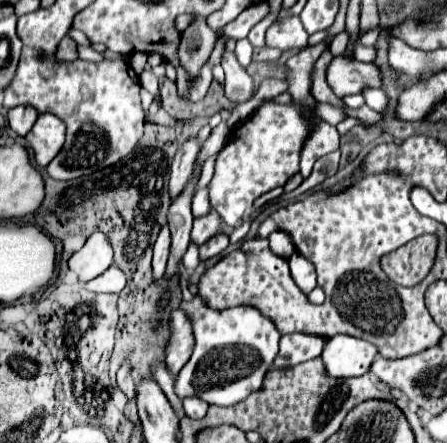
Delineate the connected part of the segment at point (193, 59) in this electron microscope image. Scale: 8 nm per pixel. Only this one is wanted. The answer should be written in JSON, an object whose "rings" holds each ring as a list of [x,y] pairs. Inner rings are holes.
{"rings":[[[195,16],[195,22],[183,32],[179,58],[189,74],[197,74],[199,68],[207,62],[217,34],[207,26],[205,18]]]}

